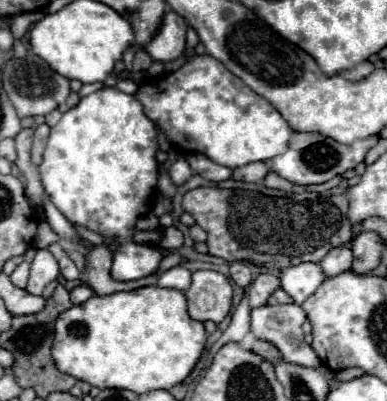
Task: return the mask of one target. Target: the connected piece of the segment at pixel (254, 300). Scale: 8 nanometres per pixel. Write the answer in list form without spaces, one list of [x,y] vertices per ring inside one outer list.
[[[259,274],[247,288],[247,298],[251,308],[267,304],[267,298],[279,288],[279,278],[275,274]]]

